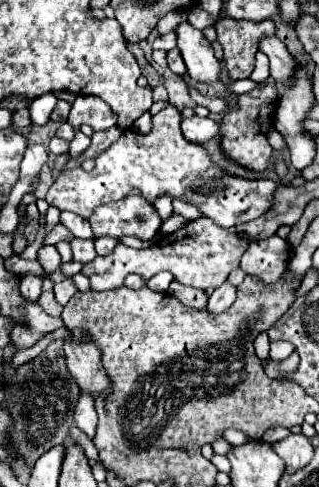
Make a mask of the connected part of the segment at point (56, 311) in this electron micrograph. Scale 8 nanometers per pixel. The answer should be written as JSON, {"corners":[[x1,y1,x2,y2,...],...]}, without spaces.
{"corners":[[45,275,45,281,43,281,43,293,41,293,37,303,51,317,59,317,61,311,63,311,63,307,53,297,53,281,47,275]]}

